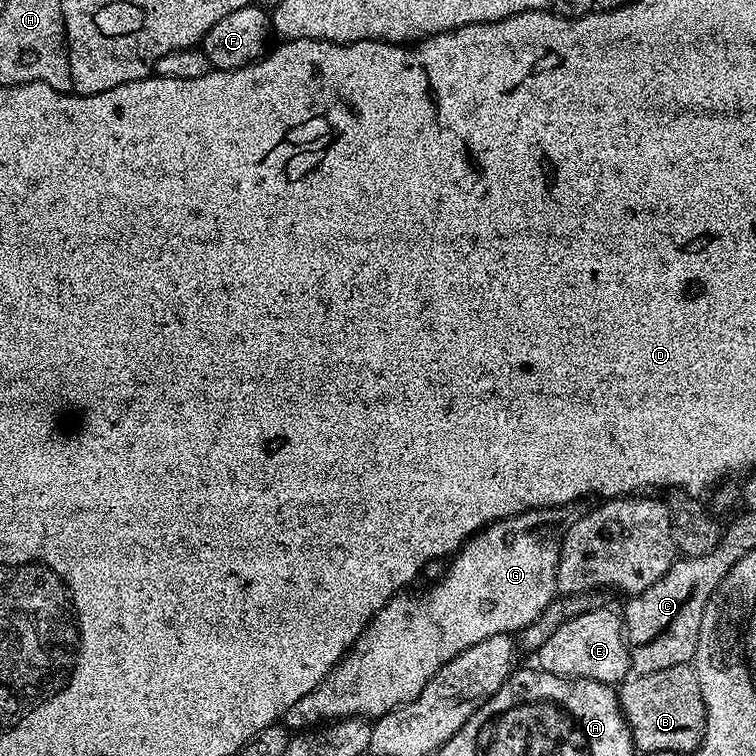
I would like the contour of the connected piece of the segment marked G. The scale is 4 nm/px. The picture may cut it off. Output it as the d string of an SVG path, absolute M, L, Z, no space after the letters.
M568 506L532 508L529 512L517 512L511 516L505 516L502 520L495 520L494 523L488 524L483 530L477 532L475 536L468 537L459 552L451 557L450 563L452 565L445 570L444 577L425 596L408 597L404 596L408 594L397 594L386 602L386 606L382 606L382 610L378 610L378 614L373 616L372 621L364 627L364 633L352 643L351 648L344 653L343 658L332 667L331 674L318 687L310 690L310 694L298 698L298 702L294 702L294 706L290 706L290 710L284 716L283 723L292 730L308 730L313 726L319 725L321 722L347 720L350 716L361 718L385 716L390 710L394 710L414 698L418 698L418 694L422 694L426 682L430 682L430 678L434 678L434 674L440 669L440 665L450 662L462 650L466 650L470 646L474 646L491 636L516 634L519 633L520 629L530 626L530 622L538 619L546 610L546 606L550 606L550 602L556 599L558 595L556 566L560 561L560 542L564 538L564 533L567 532L570 526L574 526L574 522L576 521L577 513L575 511L571 512L572 510Z

